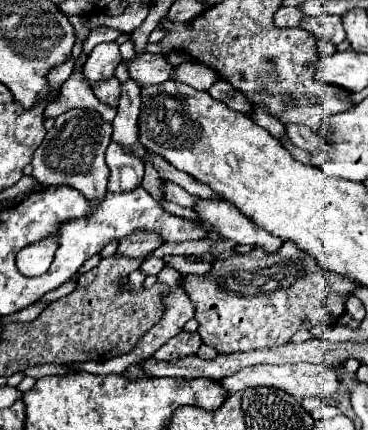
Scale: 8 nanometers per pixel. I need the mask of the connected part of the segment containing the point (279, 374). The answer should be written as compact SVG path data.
M263 364L263 366L249 366L249 368L243 368L239 370L237 374L233 376L227 376L221 380L221 384L227 388L229 394L235 394L243 388L249 388L249 386L269 386L269 388L279 388L279 390L285 390L289 392L291 396L295 396L297 400L303 400L307 396L331 396L339 382L337 382L337 376L331 368L325 368L321 364L283 364L283 366L269 366L269 364Z

